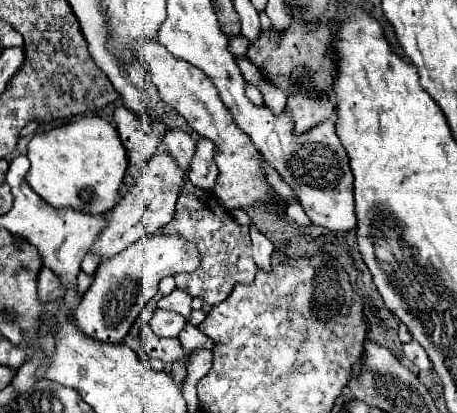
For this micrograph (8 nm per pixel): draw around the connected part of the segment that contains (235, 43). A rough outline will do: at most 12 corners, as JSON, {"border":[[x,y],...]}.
{"border":[[232,35],[230,51],[234,55],[246,55],[248,41],[242,35]]}

